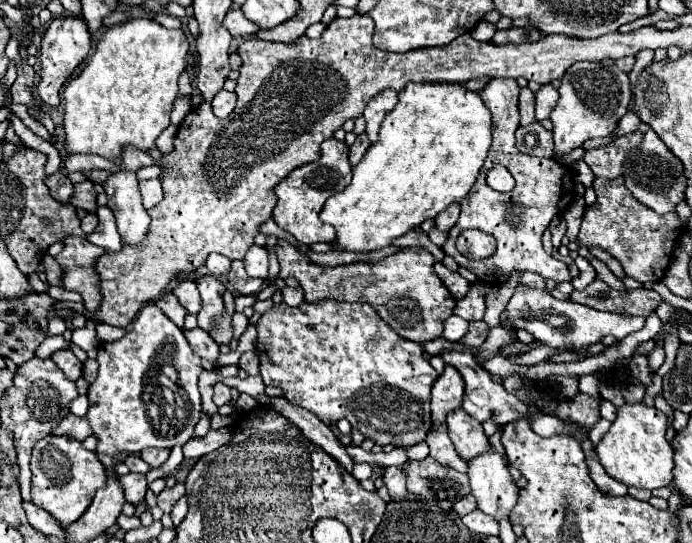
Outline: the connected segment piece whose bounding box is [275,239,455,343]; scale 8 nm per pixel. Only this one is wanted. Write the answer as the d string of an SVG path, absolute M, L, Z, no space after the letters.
M279 239L275 251L281 265L281 279L293 275L305 291L305 301L311 303L321 299L335 299L369 303L397 335L409 341L425 343L441 337L445 319L453 315L455 299L451 297L451 293L447 293L445 285L435 275L435 259L423 247L399 249L397 253L379 261L357 261L337 267L319 267L285 239Z

